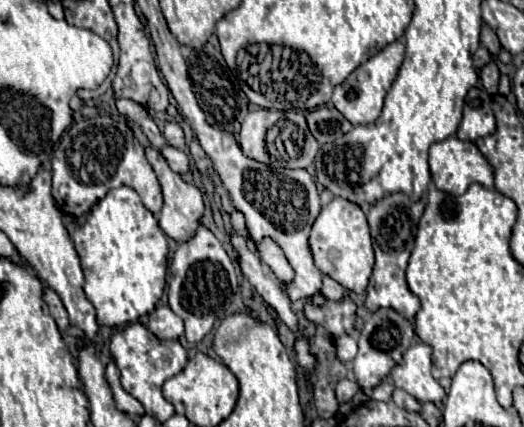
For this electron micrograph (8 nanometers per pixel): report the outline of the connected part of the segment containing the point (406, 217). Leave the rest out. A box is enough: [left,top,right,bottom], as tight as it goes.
[365,193,425,321]

